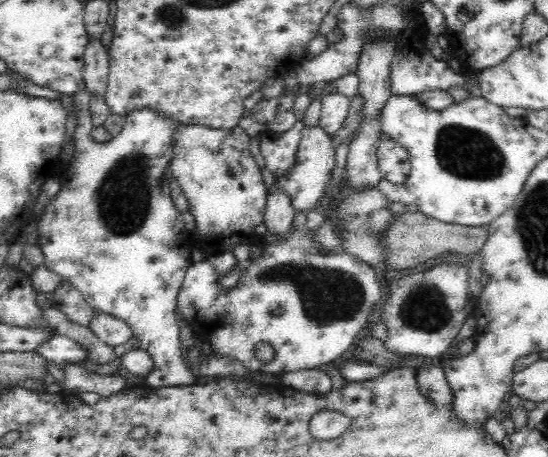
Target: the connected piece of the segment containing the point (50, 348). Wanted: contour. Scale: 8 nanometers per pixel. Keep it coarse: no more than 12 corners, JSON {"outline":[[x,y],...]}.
{"outline":[[56,332],[33,352],[56,366],[85,361],[74,339]]}

